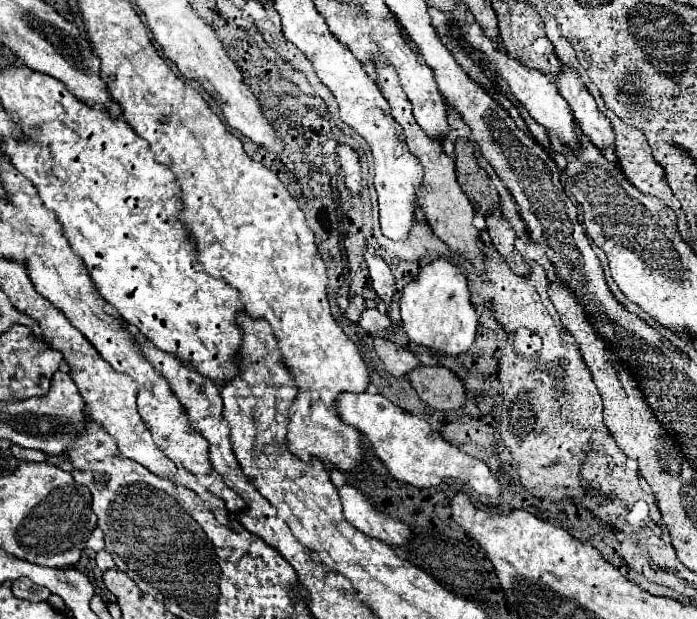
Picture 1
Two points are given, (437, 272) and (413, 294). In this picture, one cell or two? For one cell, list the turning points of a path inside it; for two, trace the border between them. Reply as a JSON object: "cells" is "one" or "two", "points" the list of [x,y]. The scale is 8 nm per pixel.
{"cells":"one","points":[[428,284]]}

